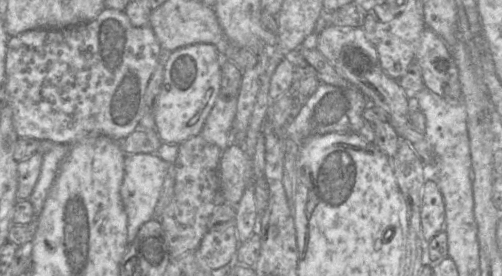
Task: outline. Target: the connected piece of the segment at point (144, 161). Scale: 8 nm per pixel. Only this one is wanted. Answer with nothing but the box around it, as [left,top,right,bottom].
[120,154,171,244]

